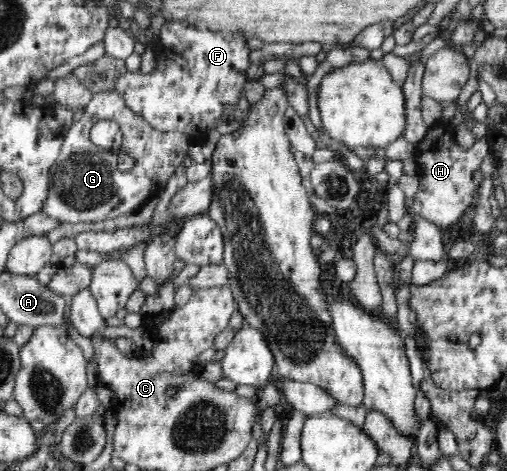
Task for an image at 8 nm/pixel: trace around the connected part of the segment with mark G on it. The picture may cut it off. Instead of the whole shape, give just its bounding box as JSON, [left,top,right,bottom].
[43,91,188,223]

